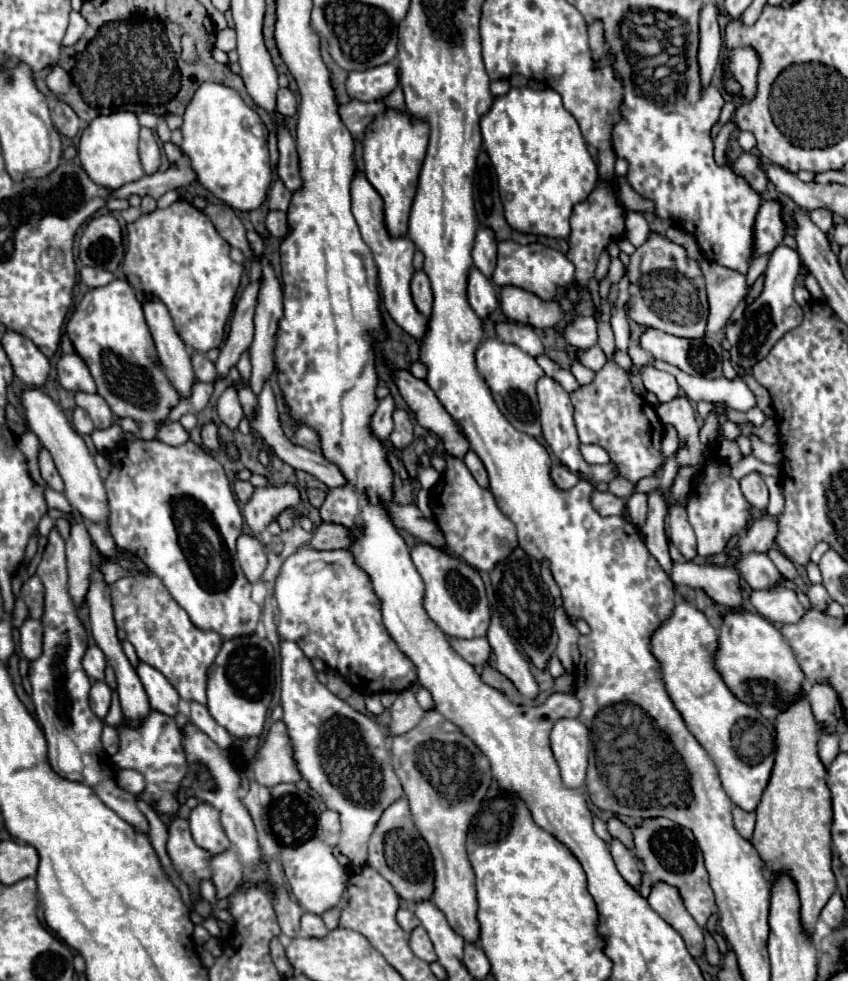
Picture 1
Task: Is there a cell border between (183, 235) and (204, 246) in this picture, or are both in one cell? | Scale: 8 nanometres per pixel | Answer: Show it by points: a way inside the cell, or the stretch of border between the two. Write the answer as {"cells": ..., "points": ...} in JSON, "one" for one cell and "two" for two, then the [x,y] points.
{"cells":"one","points":[[194,240]]}

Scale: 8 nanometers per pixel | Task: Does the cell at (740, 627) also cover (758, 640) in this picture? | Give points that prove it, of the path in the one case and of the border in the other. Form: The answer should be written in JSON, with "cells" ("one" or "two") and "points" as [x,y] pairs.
{"cells":"one","points":[[751,633]]}

